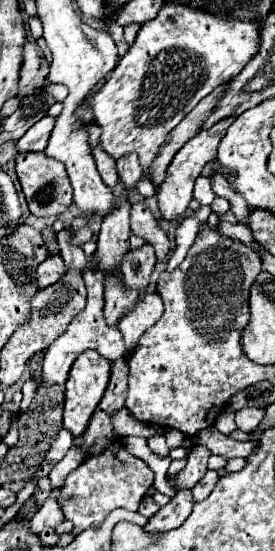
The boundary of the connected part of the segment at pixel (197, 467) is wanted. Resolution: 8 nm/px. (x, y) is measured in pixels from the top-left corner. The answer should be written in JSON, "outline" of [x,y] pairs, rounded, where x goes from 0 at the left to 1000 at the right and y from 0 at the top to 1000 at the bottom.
{"outline":[[[705,809],[684,824],[684,842],[676,849],[625,871],[625,882],[640,889],[655,886],[698,886],[749,857],[749,838],[764,831],[764,817],[749,809]]]}

